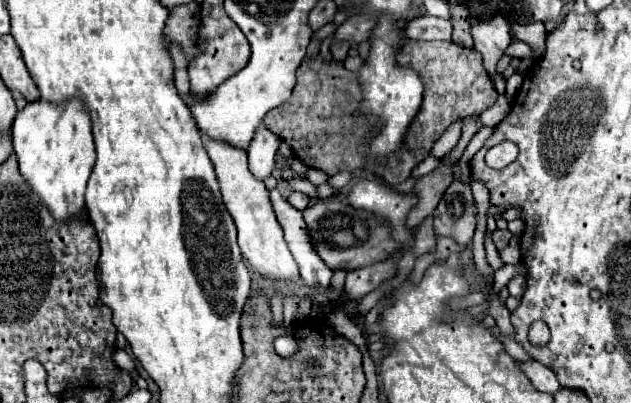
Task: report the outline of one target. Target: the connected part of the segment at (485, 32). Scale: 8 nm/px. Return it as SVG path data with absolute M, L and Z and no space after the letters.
M494 16L492 20L474 20L470 24L470 32L474 38L474 50L482 54L486 72L496 76L496 62L504 56L504 50L512 42L508 22L502 16Z

